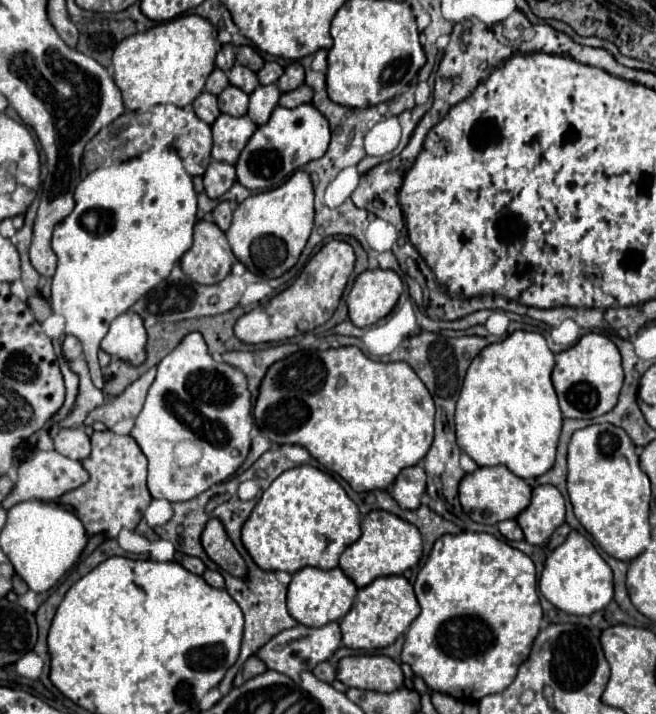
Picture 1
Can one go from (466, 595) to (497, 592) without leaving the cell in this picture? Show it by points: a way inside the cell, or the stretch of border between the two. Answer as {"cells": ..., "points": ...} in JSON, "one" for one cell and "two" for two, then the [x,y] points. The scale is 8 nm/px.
{"cells":"one","points":[[478,592]]}

